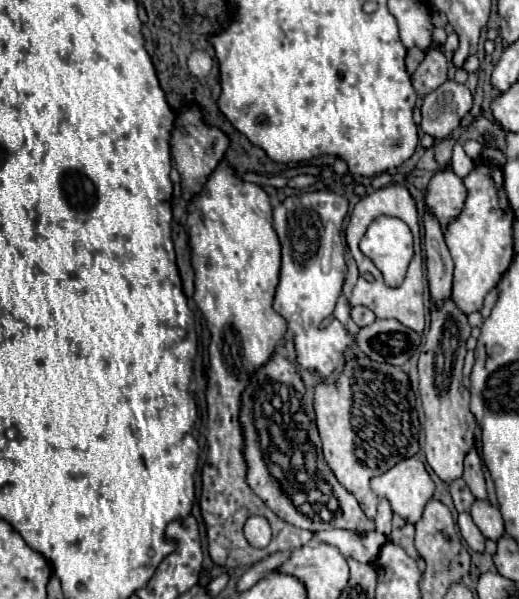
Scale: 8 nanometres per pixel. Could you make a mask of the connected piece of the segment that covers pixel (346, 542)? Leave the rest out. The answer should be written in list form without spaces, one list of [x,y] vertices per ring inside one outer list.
[[[333,528],[331,532],[317,532],[315,538],[337,546],[347,558],[353,558],[357,562],[373,562],[381,546],[387,542],[387,538],[375,530],[363,532],[363,534],[347,530],[347,536],[345,536],[345,530]]]

